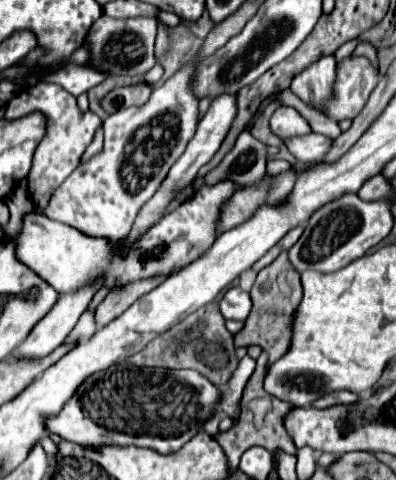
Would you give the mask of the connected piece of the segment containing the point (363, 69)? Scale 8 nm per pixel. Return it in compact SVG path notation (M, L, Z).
M344 58L338 62L336 74L334 98L326 104L326 116L340 122L344 118L354 118L362 110L378 82L378 72L366 58Z

